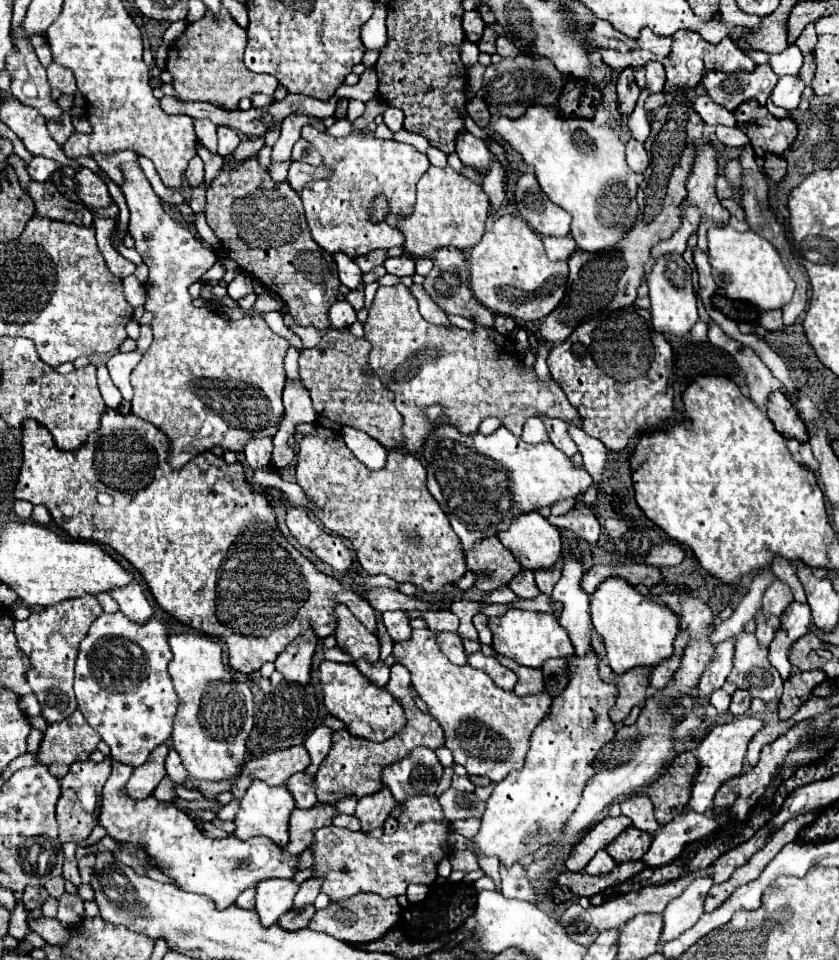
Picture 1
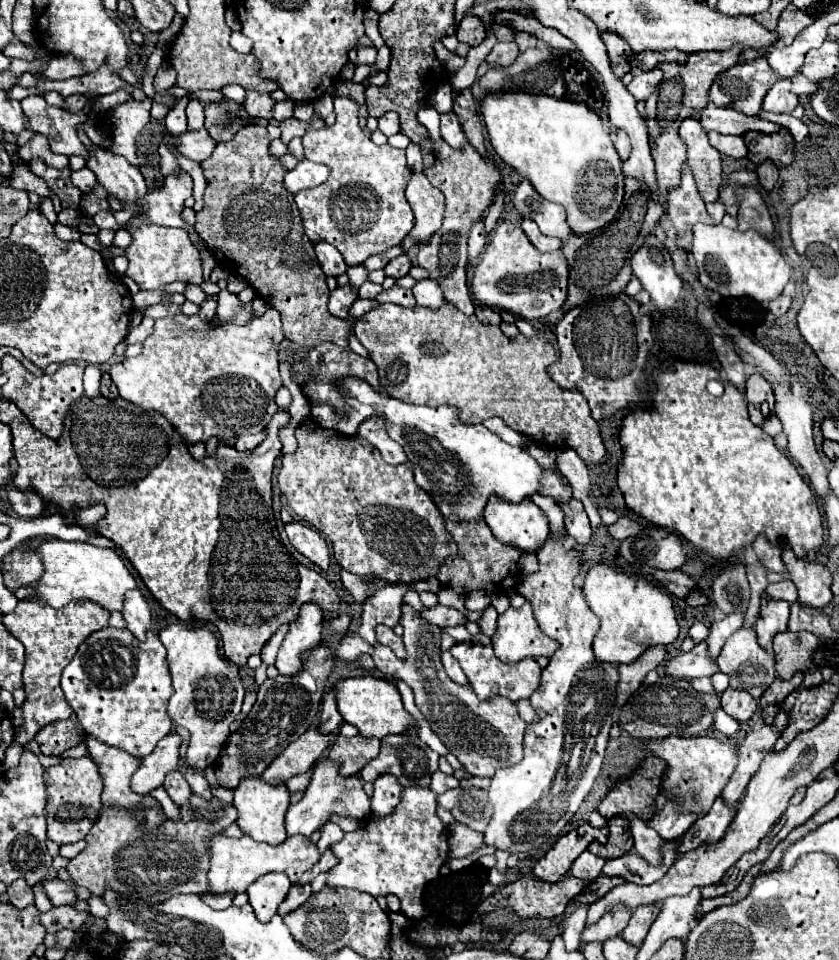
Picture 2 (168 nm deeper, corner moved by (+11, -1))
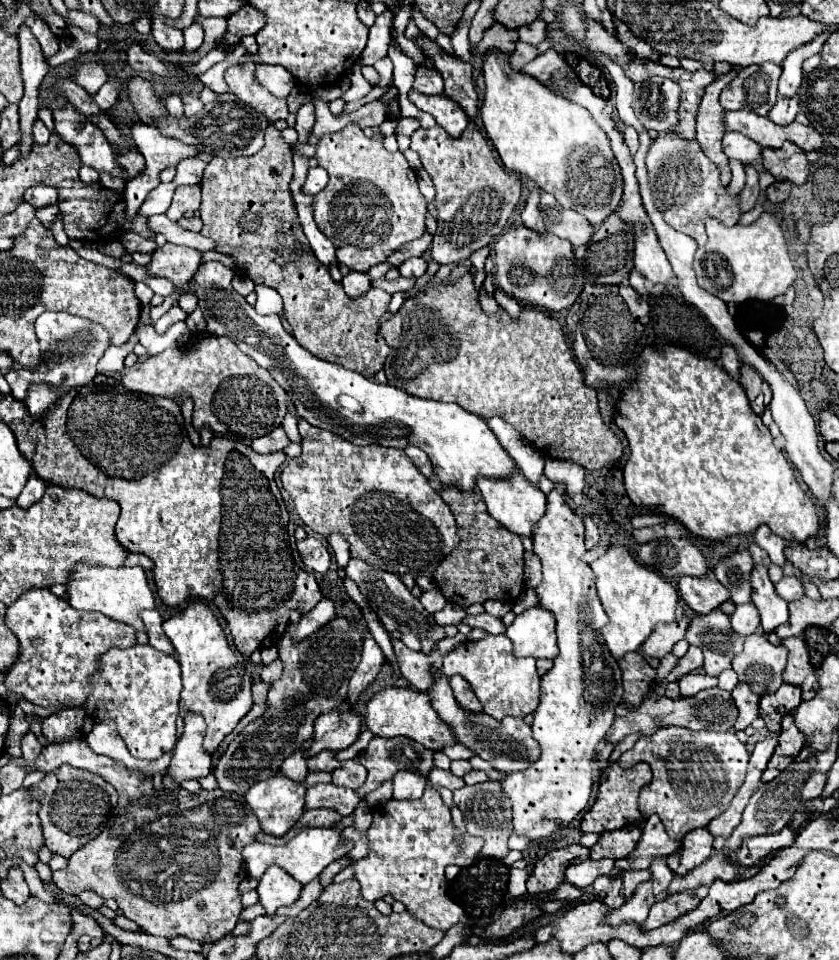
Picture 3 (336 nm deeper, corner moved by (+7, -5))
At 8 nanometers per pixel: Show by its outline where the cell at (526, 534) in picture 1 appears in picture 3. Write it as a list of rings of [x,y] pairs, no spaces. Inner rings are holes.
[[[522,475],[510,477],[510,479],[478,479],[478,491],[482,493],[482,499],[488,507],[488,513],[508,531],[520,535],[520,537],[534,537],[534,525],[546,511],[546,495],[538,491],[538,487],[532,487]]]

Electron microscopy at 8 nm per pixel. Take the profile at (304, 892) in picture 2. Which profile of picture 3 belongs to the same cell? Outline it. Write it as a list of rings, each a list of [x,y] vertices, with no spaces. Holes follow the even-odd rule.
[[[338,859],[338,861],[334,861],[334,863],[330,863],[320,875],[318,875],[318,879],[320,879],[320,883],[324,883],[324,887],[326,885],[330,885],[332,883],[332,879],[334,879],[334,875],[342,869],[342,867],[346,867],[348,865],[348,859]]]

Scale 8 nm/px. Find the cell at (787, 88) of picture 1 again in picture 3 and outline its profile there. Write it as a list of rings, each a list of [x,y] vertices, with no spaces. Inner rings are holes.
[[[778,95],[778,101],[776,105],[770,109],[768,117],[778,123],[778,125],[788,125],[794,121],[796,113],[800,111],[800,101],[796,97],[784,97],[784,95]]]

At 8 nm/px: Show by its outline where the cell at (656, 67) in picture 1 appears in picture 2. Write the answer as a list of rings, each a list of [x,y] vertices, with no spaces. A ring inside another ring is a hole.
[[[652,69],[652,71],[642,71],[640,75],[636,75],[630,83],[628,83],[628,91],[638,99],[638,101],[646,101],[656,87],[660,85],[664,73],[662,69]]]

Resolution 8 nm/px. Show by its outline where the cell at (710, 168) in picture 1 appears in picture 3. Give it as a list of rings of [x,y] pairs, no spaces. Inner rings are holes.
[[[736,69],[720,75],[714,83],[710,83],[706,87],[706,93],[702,97],[702,103],[698,107],[698,117],[696,117],[696,141],[700,143],[704,155],[708,155],[708,159],[712,159],[712,163],[716,163],[716,167],[720,169],[720,183],[728,185],[730,183],[730,167],[728,167],[728,157],[722,153],[720,141],[726,133],[724,125],[722,125],[722,115],[724,109],[718,103],[718,97],[722,93],[722,89],[736,77]]]

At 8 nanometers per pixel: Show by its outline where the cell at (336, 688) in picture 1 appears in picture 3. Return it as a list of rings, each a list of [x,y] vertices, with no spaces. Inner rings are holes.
[[[386,687],[386,689],[374,693],[366,701],[364,721],[366,721],[366,727],[378,737],[398,737],[398,735],[410,737],[432,751],[440,751],[444,745],[456,743],[456,737],[452,735],[448,725],[444,725],[440,721],[440,717],[436,715],[436,711],[432,709],[428,695],[422,691],[414,691],[412,687],[404,687],[404,689]]]

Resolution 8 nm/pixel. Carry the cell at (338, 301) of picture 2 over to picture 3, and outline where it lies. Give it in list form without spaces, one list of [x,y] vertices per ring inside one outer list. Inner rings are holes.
[[[350,271],[344,279],[342,279],[342,287],[346,291],[346,295],[350,299],[358,299],[360,295],[364,295],[370,289],[370,277],[366,273],[358,273],[358,271]]]

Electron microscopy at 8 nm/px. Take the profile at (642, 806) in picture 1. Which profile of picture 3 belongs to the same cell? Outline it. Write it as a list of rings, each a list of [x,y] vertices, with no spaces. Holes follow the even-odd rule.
[[[666,857],[664,859],[652,859],[648,871],[652,873],[652,887],[654,887],[656,899],[664,899],[668,895],[666,889],[668,889],[670,881],[672,881],[672,871],[670,871],[670,867],[666,863]]]

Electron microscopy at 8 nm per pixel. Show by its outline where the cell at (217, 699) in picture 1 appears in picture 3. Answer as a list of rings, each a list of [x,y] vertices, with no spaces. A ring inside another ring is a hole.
[[[190,603],[184,611],[176,613],[162,625],[166,637],[174,645],[178,663],[182,667],[184,689],[180,693],[180,707],[184,713],[200,713],[206,721],[204,751],[216,753],[222,739],[238,725],[238,721],[250,711],[252,679],[246,673],[246,661],[232,651],[218,619],[204,603]]]

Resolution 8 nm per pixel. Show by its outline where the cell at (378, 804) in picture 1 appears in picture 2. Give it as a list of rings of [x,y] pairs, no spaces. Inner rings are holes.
[[[382,775],[376,779],[374,783],[374,795],[370,799],[372,803],[372,813],[374,815],[388,815],[392,813],[392,809],[400,803],[400,795],[402,795],[402,785],[394,775]]]

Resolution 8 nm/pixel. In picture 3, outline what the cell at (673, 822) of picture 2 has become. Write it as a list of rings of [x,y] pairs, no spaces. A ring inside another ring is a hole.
[[[652,815],[642,827],[642,837],[634,853],[626,859],[616,859],[616,867],[610,875],[616,875],[620,869],[648,869],[654,857],[668,857],[678,849],[680,843],[676,839],[670,839],[658,815]]]

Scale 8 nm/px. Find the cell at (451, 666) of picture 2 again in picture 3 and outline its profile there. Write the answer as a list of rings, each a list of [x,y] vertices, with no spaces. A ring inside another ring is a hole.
[[[452,677],[452,679],[450,679],[450,685],[452,685],[454,697],[456,697],[456,701],[460,703],[460,707],[464,707],[464,709],[468,709],[468,711],[482,711],[482,705],[480,705],[478,697],[474,695],[472,687],[468,687],[468,681],[466,681],[466,679]]]

